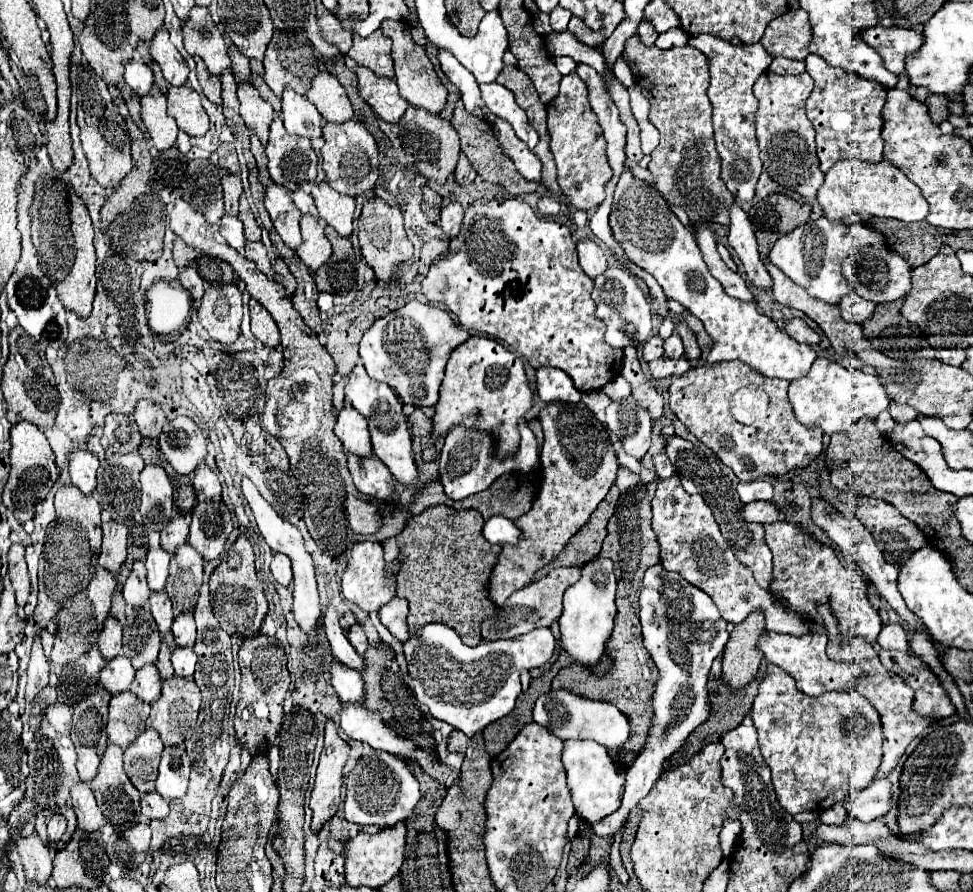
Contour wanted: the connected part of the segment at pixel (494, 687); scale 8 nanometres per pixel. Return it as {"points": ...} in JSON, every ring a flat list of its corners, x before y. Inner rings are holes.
{"points":[[428,624,418,634,410,636,404,644,404,654,416,700,426,704,434,718,472,736,512,712,514,702,520,696,520,670,544,666,552,658,554,648,556,638,550,628,538,628,510,640,480,642,470,648,452,628]]}

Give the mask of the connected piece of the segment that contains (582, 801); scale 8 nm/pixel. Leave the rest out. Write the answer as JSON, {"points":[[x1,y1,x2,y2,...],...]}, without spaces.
{"points":[[568,740,564,742,562,762,568,772,568,790,572,794,578,816,592,824,616,812,616,808,620,806,620,788,624,786,626,772,614,764,604,746,596,744,594,740]]}

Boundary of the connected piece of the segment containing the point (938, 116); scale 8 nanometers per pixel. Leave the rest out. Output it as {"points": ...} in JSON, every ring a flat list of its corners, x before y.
{"points":[[930,94,924,102,928,106,928,112,930,112,930,118,934,124,942,124,946,118,948,118,948,98,946,96,940,96,940,94]]}

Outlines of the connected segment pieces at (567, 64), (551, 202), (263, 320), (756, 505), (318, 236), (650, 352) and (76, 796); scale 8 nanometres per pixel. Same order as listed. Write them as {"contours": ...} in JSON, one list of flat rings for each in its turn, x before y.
{"contours":[[[570,56,554,58,554,64,556,64,556,68,558,68,560,74,568,74,568,72,574,72,576,70,576,62]],[[542,196,538,200,538,210,542,216,556,216,560,212,560,204,556,198,550,198,550,196]],[[254,298,248,302,250,306,250,318,252,318,252,334,264,344,264,346,280,346,280,332,268,310,264,310]],[[750,502,744,506,744,518,748,522,760,522,760,524,772,524,780,520,780,512,772,502]],[[310,214,302,216,300,228,302,228,302,246,300,252,296,254,312,272,316,272,330,260,332,246,324,236,324,224,318,218]],[[652,336,652,338,646,342,646,346,644,346,644,352,642,352,642,358,644,358,644,362,652,362,652,360,660,358,660,356,664,354,664,350,662,350,662,344,664,344,664,340,662,340,660,336]],[[78,782,76,788,72,788,72,806,78,818,78,828,84,832,100,832,102,824,102,812,96,806,94,794,88,784]]]}

